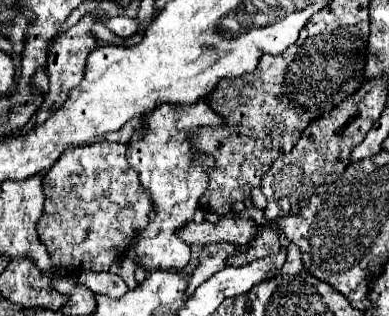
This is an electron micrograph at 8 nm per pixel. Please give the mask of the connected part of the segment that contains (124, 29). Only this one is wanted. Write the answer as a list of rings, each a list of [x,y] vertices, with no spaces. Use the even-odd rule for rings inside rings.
[[[110,17],[106,19],[106,27],[120,37],[130,37],[138,31],[138,21],[128,19],[128,17]]]

